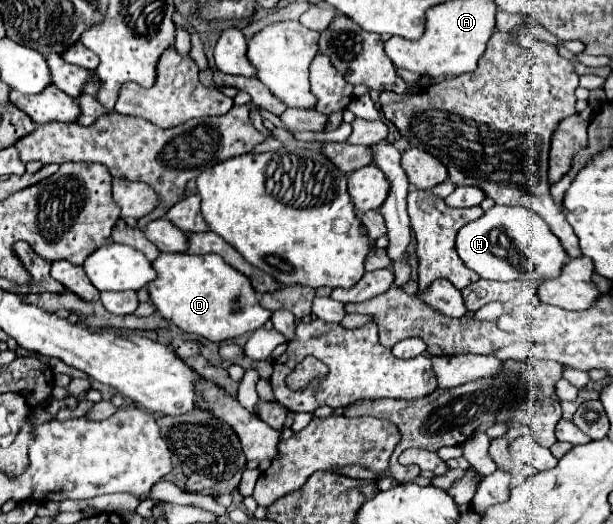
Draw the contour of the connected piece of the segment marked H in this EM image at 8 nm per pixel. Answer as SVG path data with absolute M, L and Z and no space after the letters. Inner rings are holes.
M492 207L480 219L464 225L456 239L456 249L466 267L484 279L494 281L536 281L554 279L560 275L568 255L560 239L548 225L524 207Z

